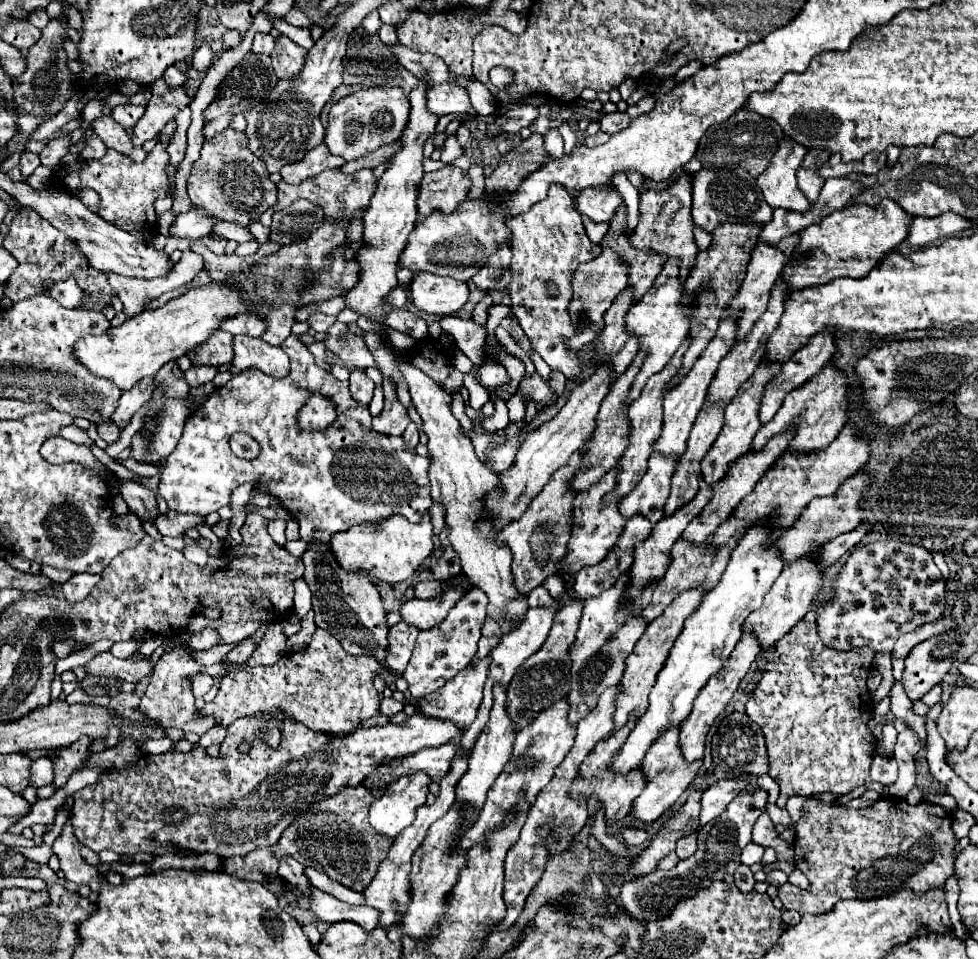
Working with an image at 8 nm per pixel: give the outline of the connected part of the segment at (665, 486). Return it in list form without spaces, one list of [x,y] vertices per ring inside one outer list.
[[[656,453],[650,455],[646,475],[618,503],[618,511],[624,519],[642,515],[650,523],[658,523],[664,517],[664,501],[668,499],[668,493],[670,493],[674,463],[676,463],[676,457],[660,457]]]

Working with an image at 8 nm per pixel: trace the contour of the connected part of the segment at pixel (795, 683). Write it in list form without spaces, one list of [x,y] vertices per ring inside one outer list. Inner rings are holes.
[[[800,621],[792,627],[790,633],[786,633],[778,643],[776,643],[776,651],[768,655],[768,665],[764,670],[763,676],[758,683],[758,687],[752,691],[748,703],[746,703],[746,715],[760,725],[764,737],[766,737],[766,747],[768,747],[768,759],[770,759],[770,777],[780,785],[780,797],[786,801],[788,797],[792,795],[820,795],[820,793],[834,793],[834,795],[842,795],[842,793],[850,793],[852,789],[864,785],[864,779],[870,771],[870,765],[872,765],[872,757],[876,753],[876,739],[874,735],[870,733],[868,729],[868,721],[872,717],[872,697],[866,689],[866,679],[868,679],[868,673],[870,669],[866,667],[860,667],[858,665],[858,653],[854,651],[836,651],[836,649],[828,649],[818,633],[816,633],[816,625],[814,623],[806,623],[806,621]]]

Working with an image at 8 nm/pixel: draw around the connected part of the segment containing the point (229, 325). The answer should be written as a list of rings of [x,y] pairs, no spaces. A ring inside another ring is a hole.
[[[240,313],[236,317],[228,317],[220,323],[220,329],[232,333],[232,335],[250,335],[250,337],[260,337],[266,329],[264,321],[258,319],[256,315],[250,313]]]

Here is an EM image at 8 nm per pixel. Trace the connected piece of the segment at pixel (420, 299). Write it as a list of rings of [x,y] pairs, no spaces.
[[[420,273],[412,285],[412,305],[418,311],[432,315],[448,315],[458,311],[470,295],[468,283],[452,277],[440,277],[432,273]]]

